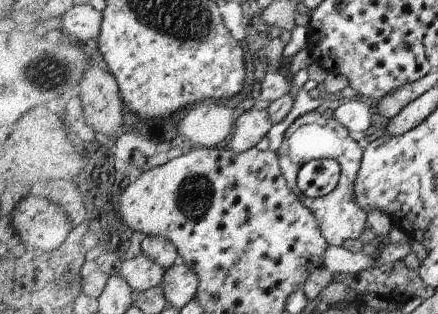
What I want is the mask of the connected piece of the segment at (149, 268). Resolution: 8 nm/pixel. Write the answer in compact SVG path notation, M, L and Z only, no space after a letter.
M141 254L132 260L127 260L120 268L119 275L123 276L133 286L137 295L161 286L166 278L166 270L162 265Z

